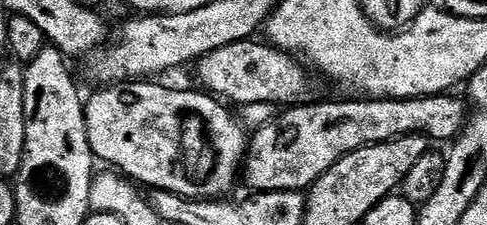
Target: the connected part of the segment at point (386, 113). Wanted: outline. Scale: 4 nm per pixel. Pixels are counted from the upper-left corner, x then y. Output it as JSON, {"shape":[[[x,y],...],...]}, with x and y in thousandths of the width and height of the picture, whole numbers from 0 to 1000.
{"shape":[[[934,418],[858,427],[846,444],[721,440],[729,444],[680,444],[674,462],[608,458],[575,493],[581,502],[567,524],[565,551],[548,551],[526,604],[517,600],[503,698],[503,800],[507,782],[507,818],[515,844],[524,853],[567,853],[569,844],[622,853],[649,818],[700,698],[725,684],[735,658],[752,658],[758,640],[789,640],[795,622],[811,622],[819,604],[862,596],[875,596],[887,627],[926,631],[951,582],[963,529],[961,467],[949,440],[943,449]]]}

